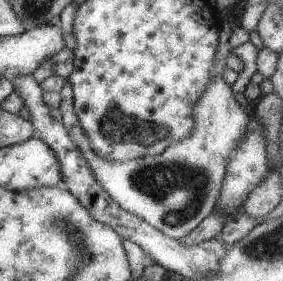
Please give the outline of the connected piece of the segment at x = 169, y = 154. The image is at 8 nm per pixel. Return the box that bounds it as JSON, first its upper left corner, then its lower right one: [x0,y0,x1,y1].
[58,21,248,241]

